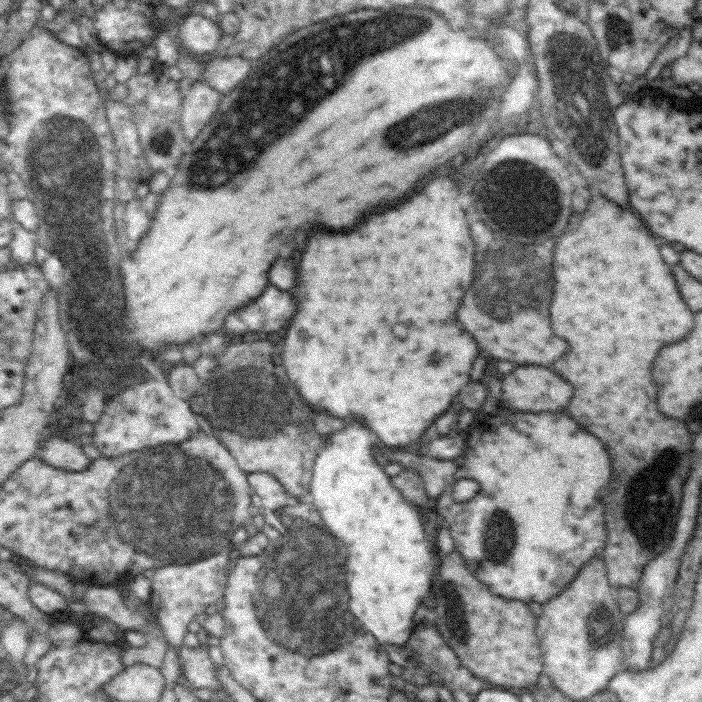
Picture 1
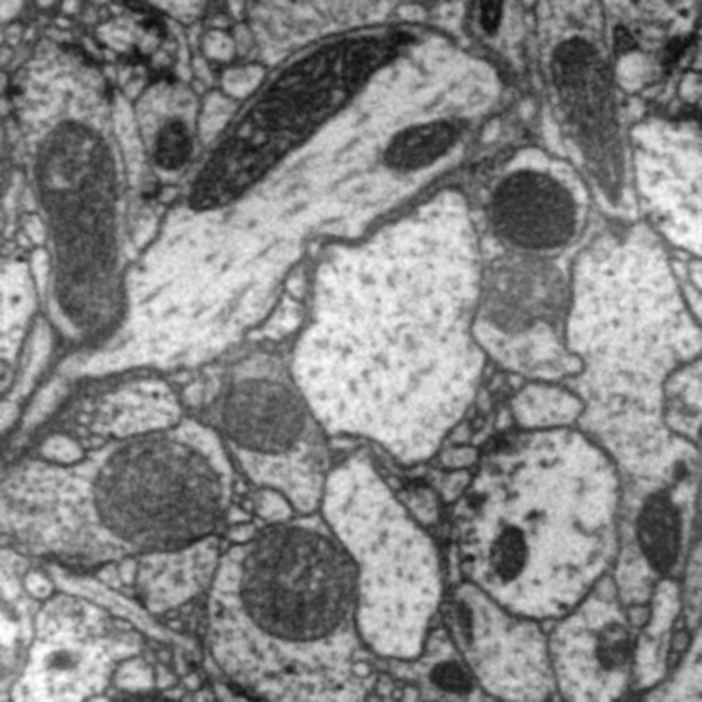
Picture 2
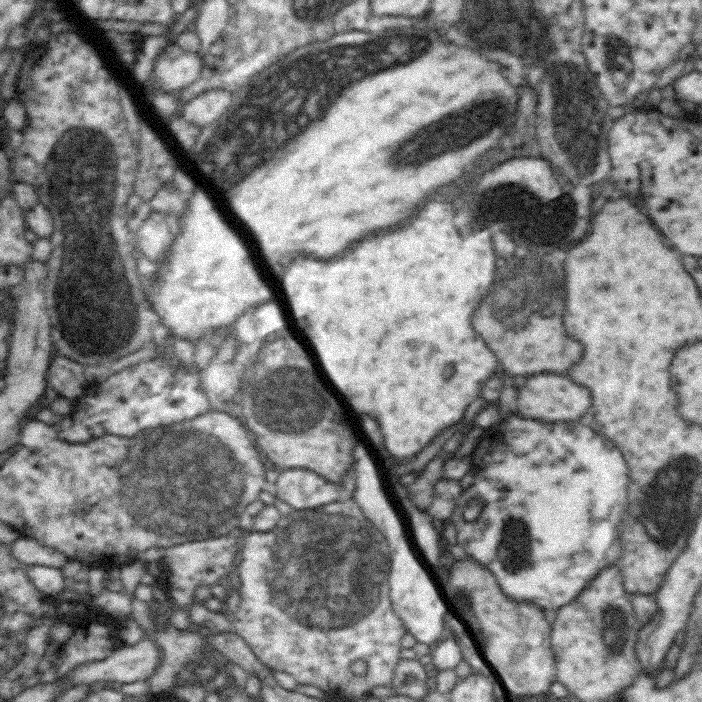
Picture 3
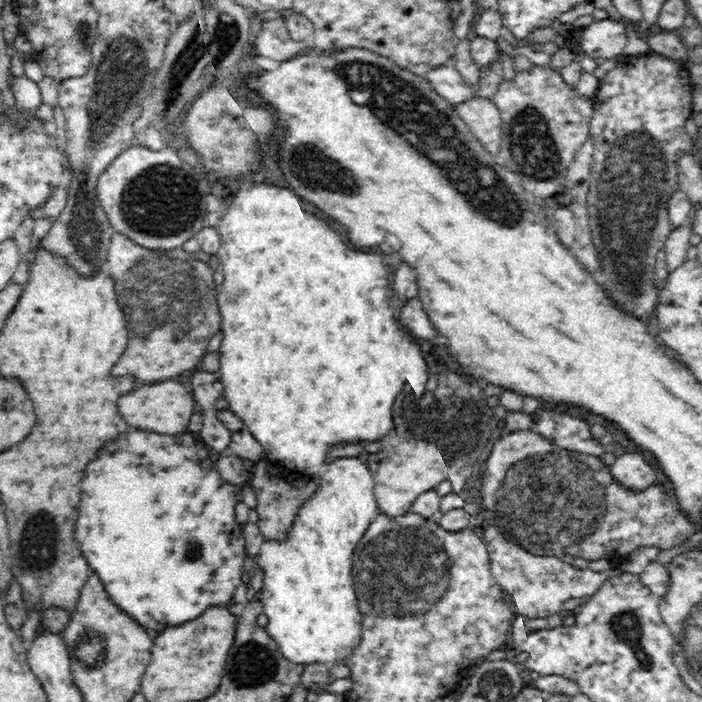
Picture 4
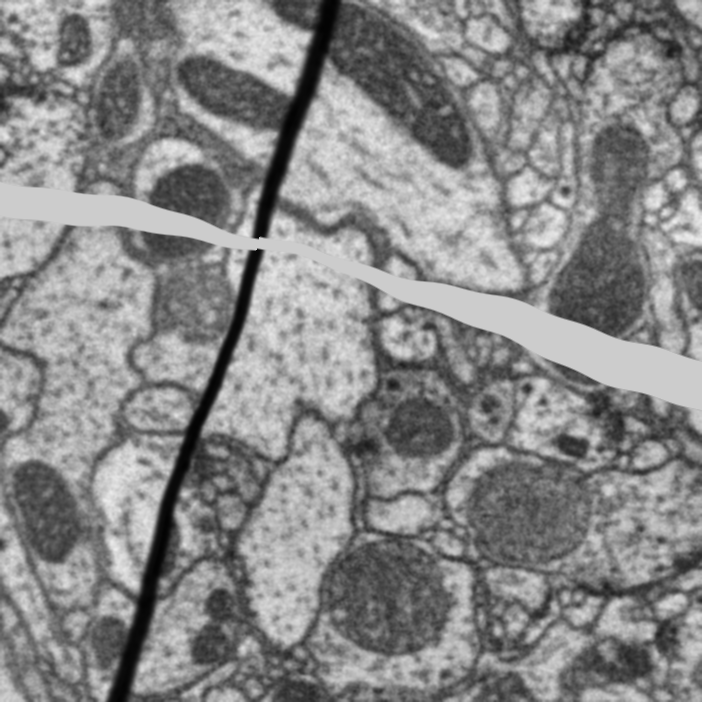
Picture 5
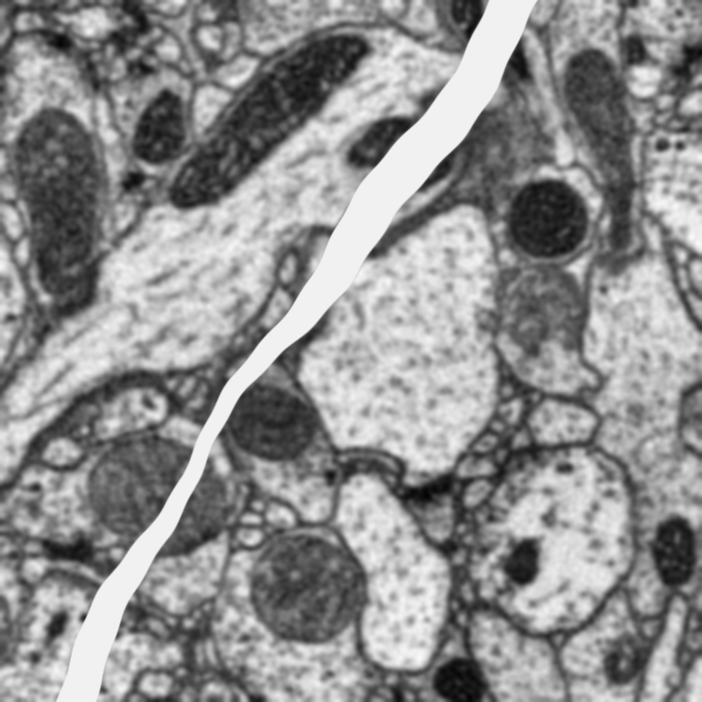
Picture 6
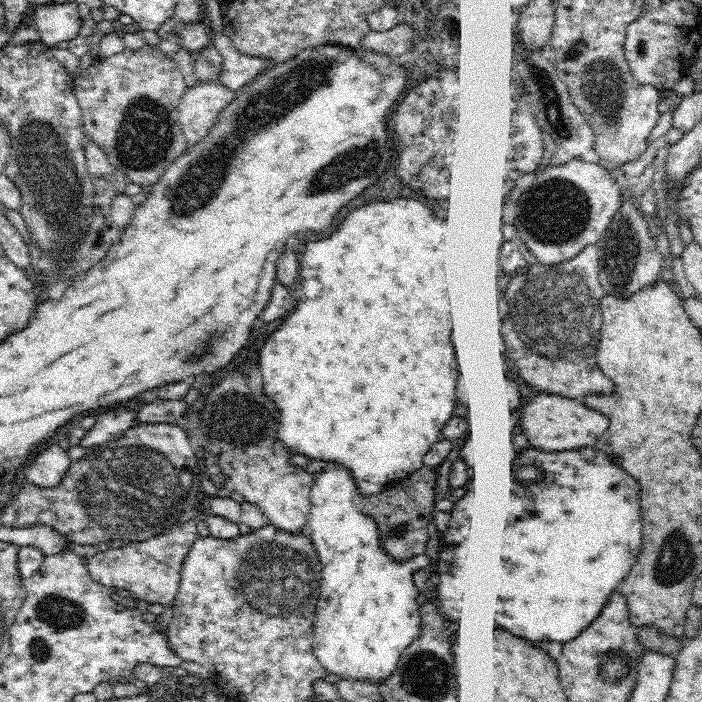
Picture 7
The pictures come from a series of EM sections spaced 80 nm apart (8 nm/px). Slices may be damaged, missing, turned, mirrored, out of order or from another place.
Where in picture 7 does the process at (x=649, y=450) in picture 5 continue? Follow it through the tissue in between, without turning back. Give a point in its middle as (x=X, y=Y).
(x=49, y=468)

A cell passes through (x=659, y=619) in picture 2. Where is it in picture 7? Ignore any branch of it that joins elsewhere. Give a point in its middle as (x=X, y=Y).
(x=655, y=674)

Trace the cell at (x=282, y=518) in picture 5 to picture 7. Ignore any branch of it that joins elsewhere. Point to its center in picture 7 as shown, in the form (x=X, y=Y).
(x=369, y=613)

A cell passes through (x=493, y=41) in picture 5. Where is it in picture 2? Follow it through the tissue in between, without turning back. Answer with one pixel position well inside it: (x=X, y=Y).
(x=217, y=45)

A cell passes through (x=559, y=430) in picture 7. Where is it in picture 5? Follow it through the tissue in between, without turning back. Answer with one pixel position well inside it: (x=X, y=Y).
(x=161, y=409)

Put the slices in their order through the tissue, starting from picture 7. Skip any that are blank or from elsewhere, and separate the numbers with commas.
7, 4, 6, 2, 1, 3, 5

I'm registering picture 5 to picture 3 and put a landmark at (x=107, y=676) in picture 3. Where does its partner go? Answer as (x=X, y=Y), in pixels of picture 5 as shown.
(x=603, y=700)

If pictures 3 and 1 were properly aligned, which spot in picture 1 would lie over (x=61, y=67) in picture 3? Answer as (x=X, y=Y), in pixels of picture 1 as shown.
(x=39, y=64)

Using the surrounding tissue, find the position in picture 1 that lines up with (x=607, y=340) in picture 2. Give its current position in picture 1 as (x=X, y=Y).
(x=595, y=328)

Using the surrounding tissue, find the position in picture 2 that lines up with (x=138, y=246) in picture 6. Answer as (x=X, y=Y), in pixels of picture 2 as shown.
(x=154, y=255)

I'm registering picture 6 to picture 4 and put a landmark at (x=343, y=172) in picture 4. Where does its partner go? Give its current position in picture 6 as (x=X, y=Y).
(x=348, y=153)

